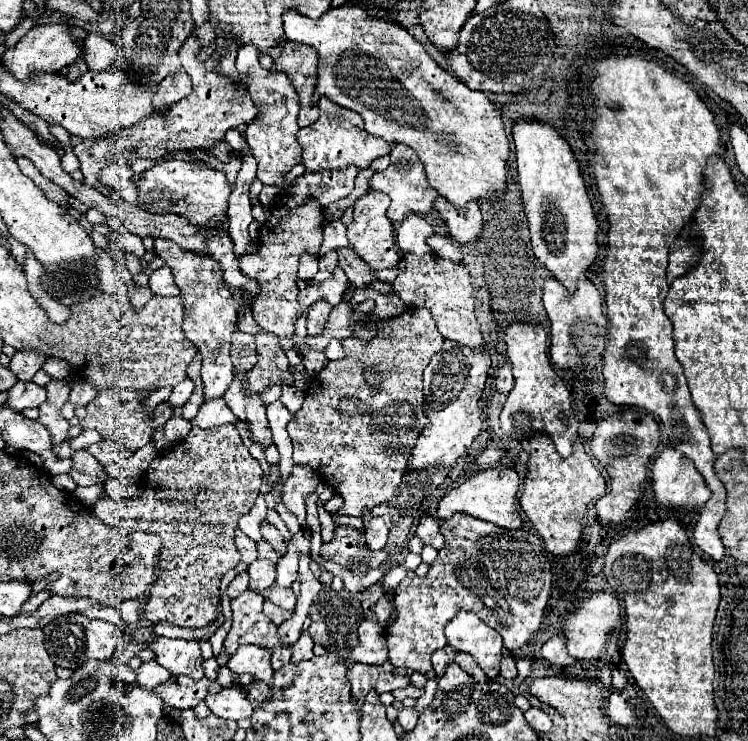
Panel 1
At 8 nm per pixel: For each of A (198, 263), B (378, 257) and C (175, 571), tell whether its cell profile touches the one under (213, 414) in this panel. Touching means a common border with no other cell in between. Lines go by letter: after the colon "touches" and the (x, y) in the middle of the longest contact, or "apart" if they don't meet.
A: touches (214, 397)
B: apart
C: touches (214, 426)

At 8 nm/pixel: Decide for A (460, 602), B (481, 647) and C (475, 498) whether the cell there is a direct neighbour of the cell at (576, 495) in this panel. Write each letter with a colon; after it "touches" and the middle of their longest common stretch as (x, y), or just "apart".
A: touches (544, 543)
B: apart
C: touches (518, 494)

